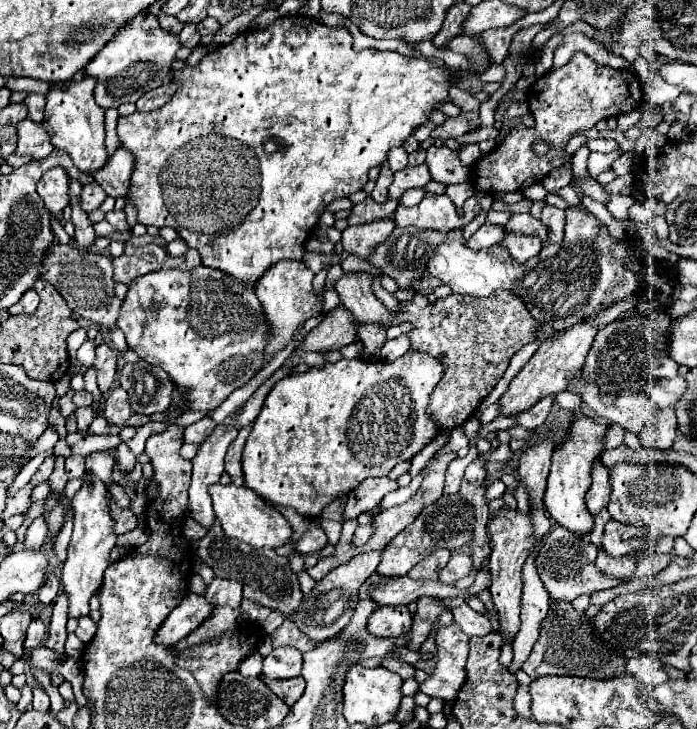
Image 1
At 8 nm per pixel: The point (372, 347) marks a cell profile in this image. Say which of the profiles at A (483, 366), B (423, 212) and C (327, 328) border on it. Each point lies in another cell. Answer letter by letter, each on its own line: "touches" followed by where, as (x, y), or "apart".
A: touches (373, 323)
B: apart
C: touches (356, 331)

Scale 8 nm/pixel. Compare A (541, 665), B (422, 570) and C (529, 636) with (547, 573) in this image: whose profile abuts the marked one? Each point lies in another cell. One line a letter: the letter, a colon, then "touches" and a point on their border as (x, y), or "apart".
A: touches (560, 600)
B: apart
C: touches (540, 578)

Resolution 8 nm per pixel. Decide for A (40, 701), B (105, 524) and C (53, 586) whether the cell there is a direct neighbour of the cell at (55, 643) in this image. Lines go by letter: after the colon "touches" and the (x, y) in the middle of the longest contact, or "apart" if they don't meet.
A: apart
B: touches (68, 600)
C: touches (56, 596)

